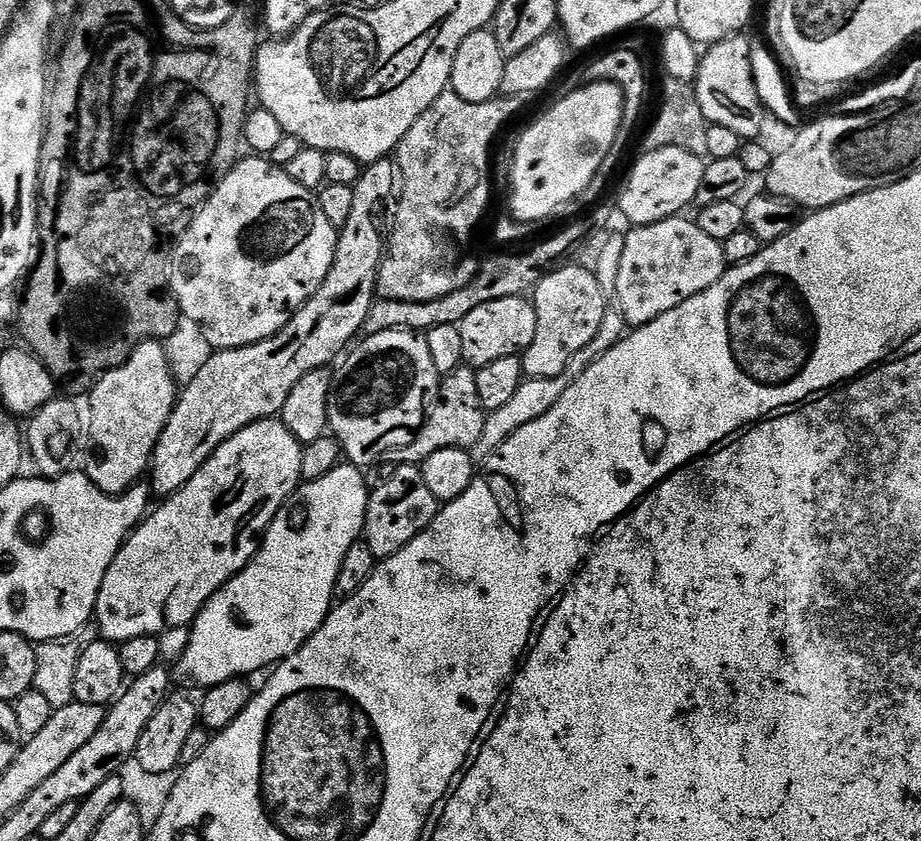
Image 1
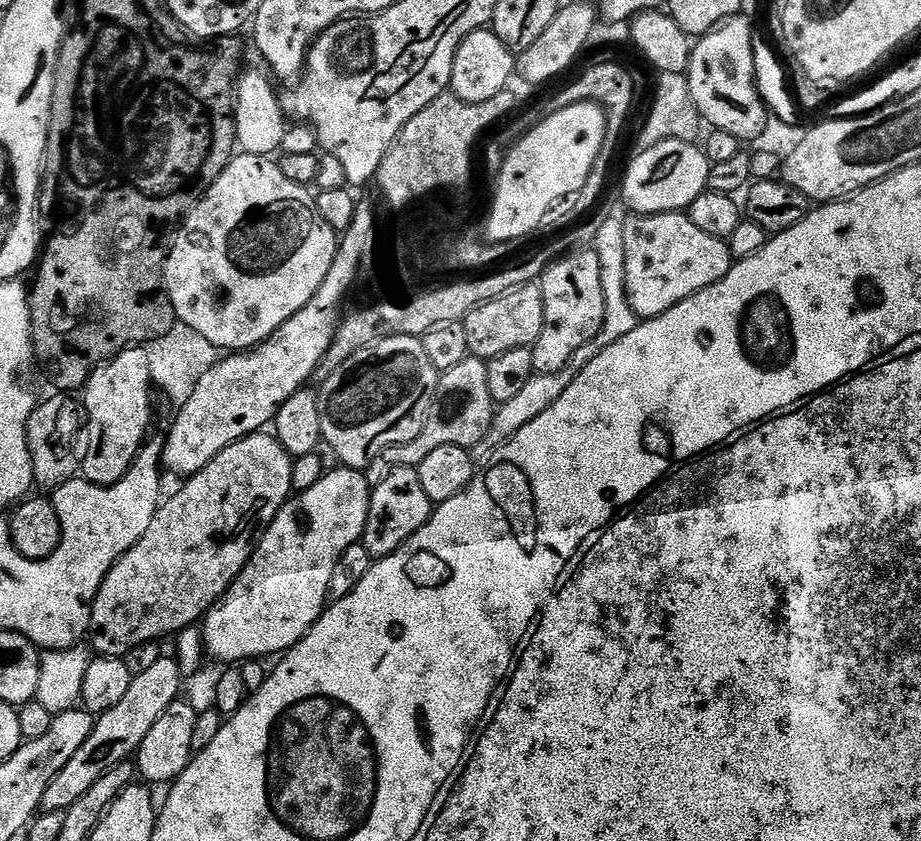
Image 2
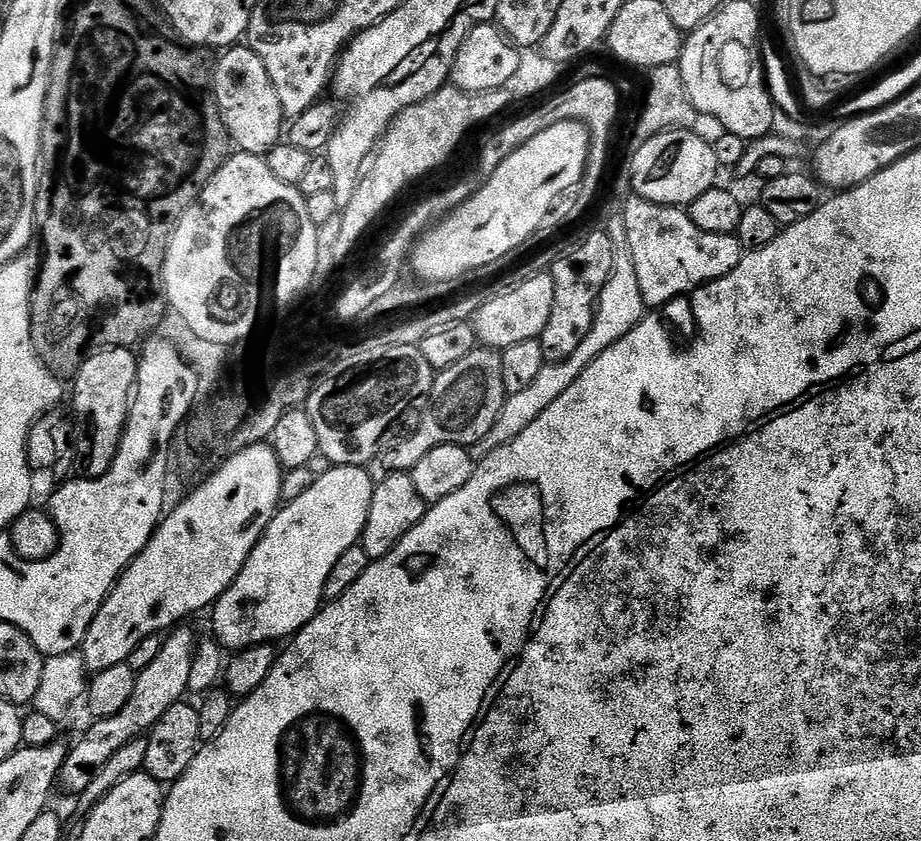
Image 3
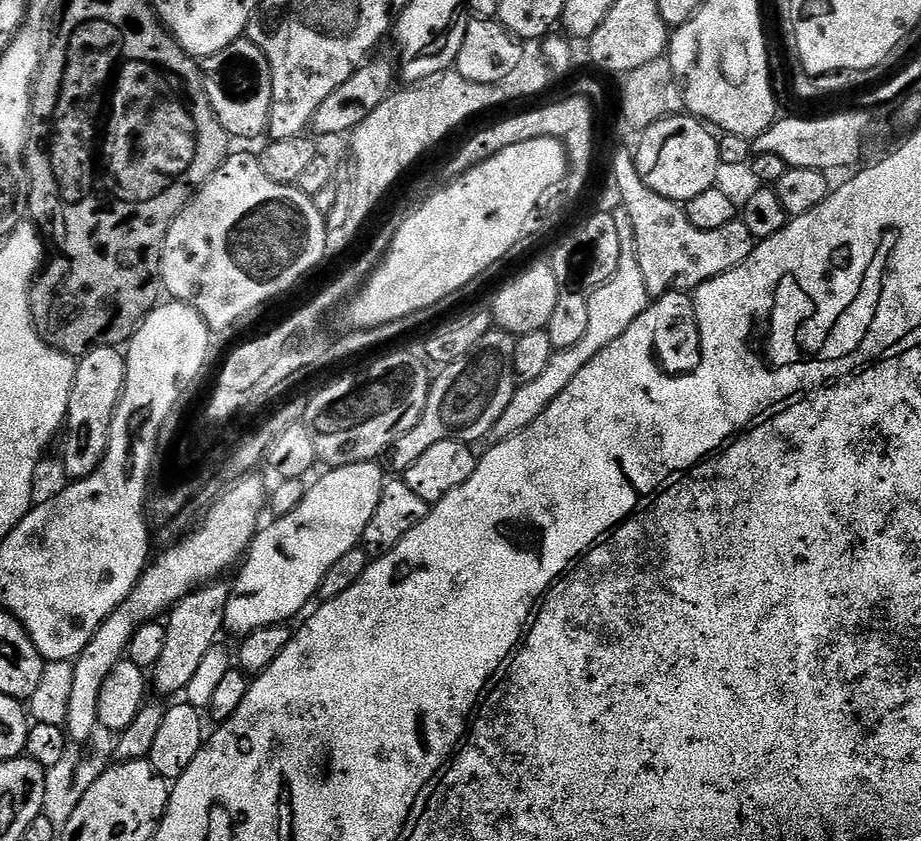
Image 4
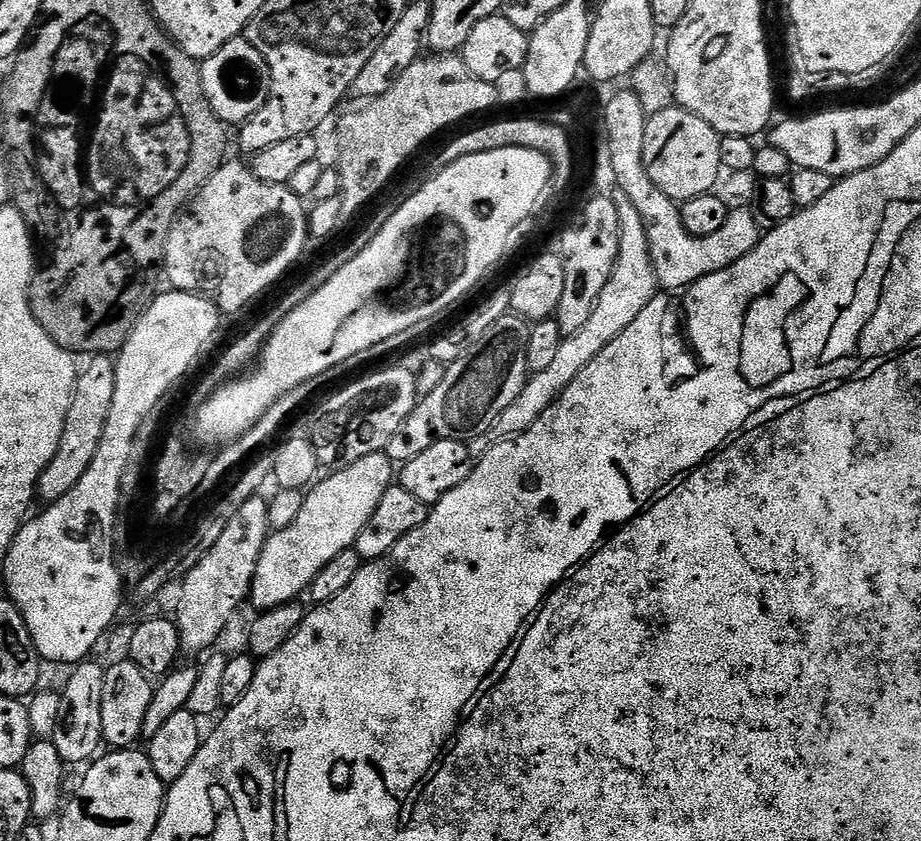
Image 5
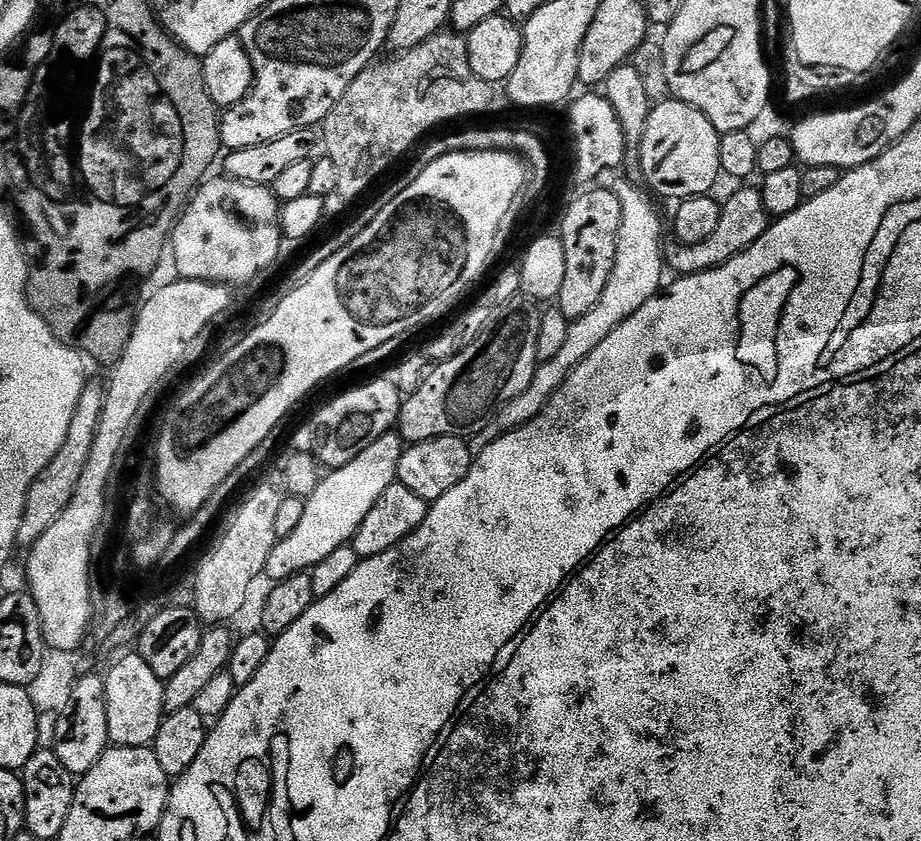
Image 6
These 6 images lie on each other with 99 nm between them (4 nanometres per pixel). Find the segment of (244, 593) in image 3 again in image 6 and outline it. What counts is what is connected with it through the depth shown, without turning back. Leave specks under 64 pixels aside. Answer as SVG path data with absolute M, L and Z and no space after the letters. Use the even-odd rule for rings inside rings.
M395 431L387 432L378 442L370 442L354 462L346 462L346 466L331 469L321 479L311 499L318 502L324 500L324 520L315 520L312 512L305 510L302 522L298 522L294 534L276 541L274 550L268 559L266 576L269 581L285 580L299 572L308 572L315 564L322 562L326 554L338 550L338 546L349 543L352 536L362 526L362 518L370 514L374 502L382 498L386 486L397 483L396 471L400 455L406 447Z

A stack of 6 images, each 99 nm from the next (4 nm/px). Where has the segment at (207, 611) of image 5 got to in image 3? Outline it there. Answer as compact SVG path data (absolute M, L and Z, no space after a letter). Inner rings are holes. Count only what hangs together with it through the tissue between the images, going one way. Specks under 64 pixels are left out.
M177 626L163 637L164 645L158 650L154 662L146 666L146 670L136 673L136 685L134 694L130 694L130 702L105 720L97 719L96 725L77 742L68 748L68 757L64 759L64 767L60 769L58 777L59 787L65 788L72 794L78 794L90 786L90 778L103 766L126 742L141 739L151 732L152 728L170 710L170 706L181 703L189 695L190 666L194 666L194 654L198 636L188 629L188 626Z

